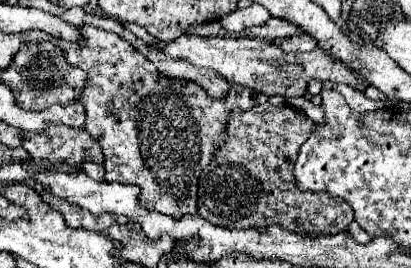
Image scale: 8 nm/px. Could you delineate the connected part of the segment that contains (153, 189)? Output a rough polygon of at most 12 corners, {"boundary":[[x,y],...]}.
{"boundary":[[80,28],[46,36],[80,92],[106,182],[142,208],[196,212],[198,176],[234,110],[212,98],[162,76],[126,40]]}

